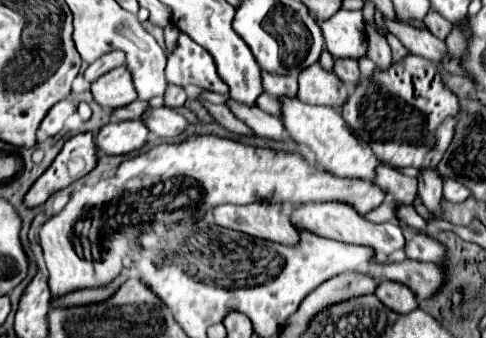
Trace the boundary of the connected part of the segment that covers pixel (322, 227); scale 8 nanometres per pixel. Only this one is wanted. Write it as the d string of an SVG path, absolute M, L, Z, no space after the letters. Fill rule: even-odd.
M327 201L327 203L305 203L301 207L297 207L291 213L291 223L303 231L311 231L323 237L331 237L335 241L343 241L343 243L353 243L353 245L363 245L363 247L371 247L375 251L375 255L383 261L387 259L393 251L399 251L405 247L405 237L399 225L393 223L371 223L367 221L363 215L359 215L349 203L341 203L341 201Z

